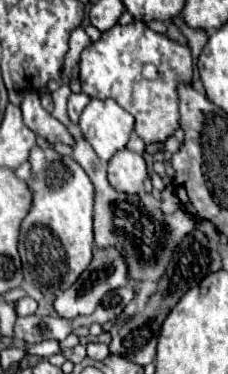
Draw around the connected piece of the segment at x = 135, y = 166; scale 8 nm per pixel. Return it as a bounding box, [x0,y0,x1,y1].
[108,149,148,195]

